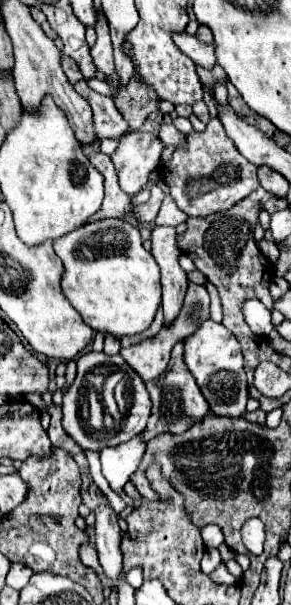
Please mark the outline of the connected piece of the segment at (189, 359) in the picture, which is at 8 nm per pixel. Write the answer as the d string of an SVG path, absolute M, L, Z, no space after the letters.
M212 320L200 322L200 328L184 340L184 362L192 376L196 378L204 398L210 404L210 412L218 416L242 416L246 402L248 402L248 388L246 388L246 374L242 362L242 350L236 336L216 324Z

